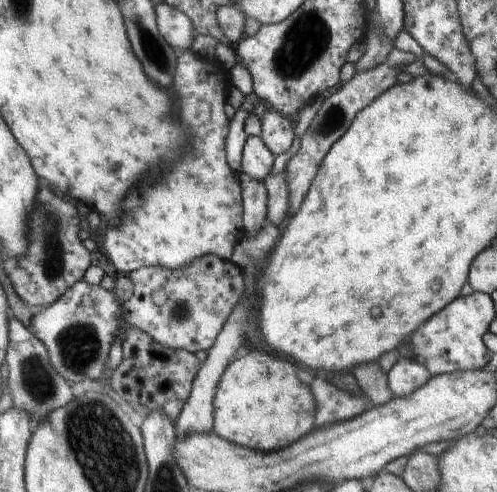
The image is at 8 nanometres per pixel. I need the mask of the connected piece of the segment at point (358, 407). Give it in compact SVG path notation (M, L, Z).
M321 374L311 382L310 392L316 409L313 430L352 420L372 406L363 392L361 395L349 395L330 384Z

